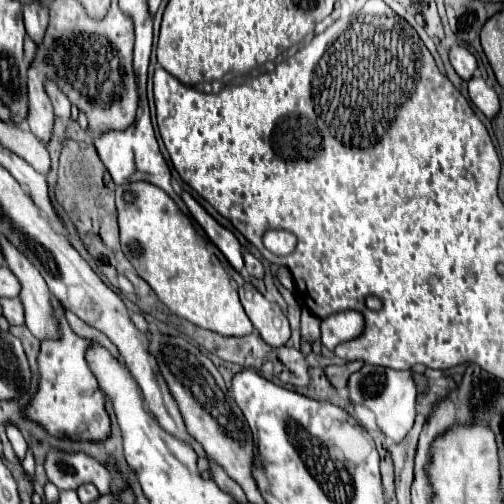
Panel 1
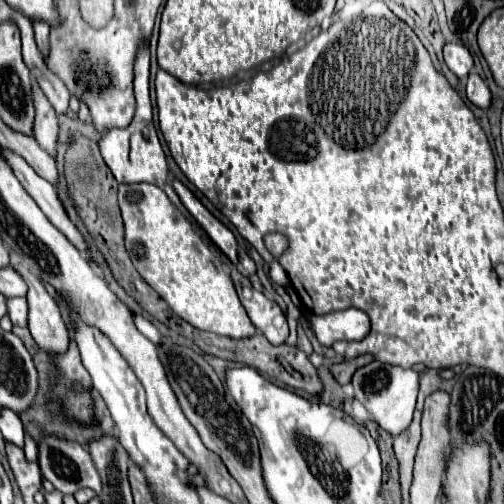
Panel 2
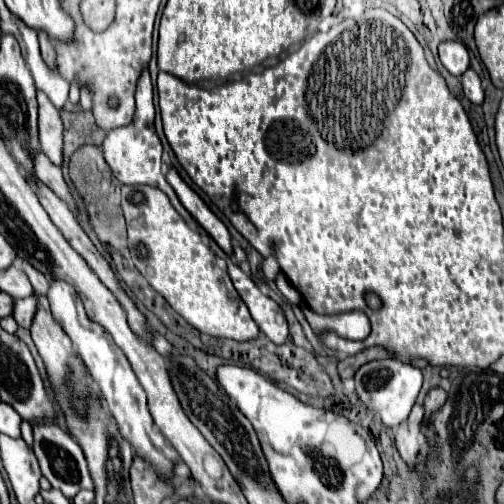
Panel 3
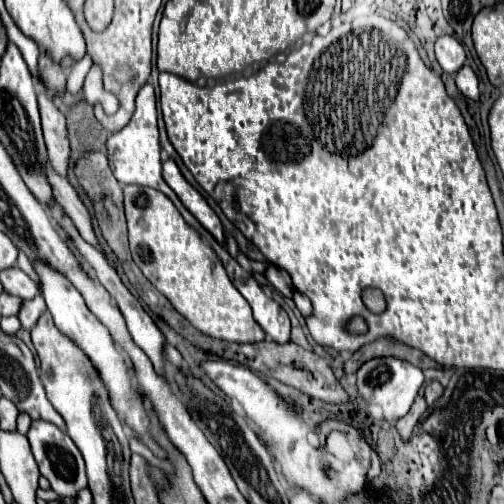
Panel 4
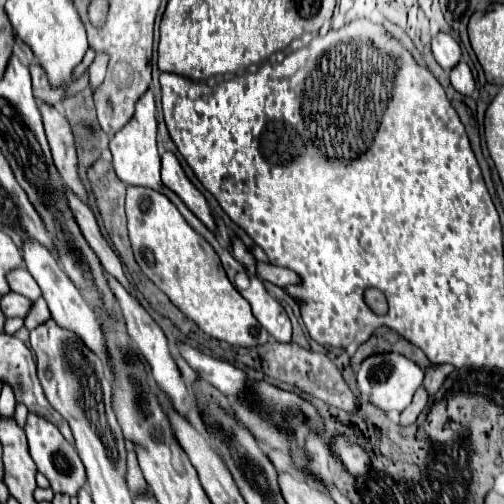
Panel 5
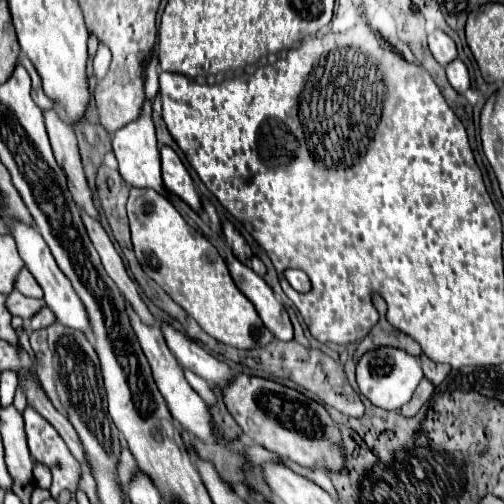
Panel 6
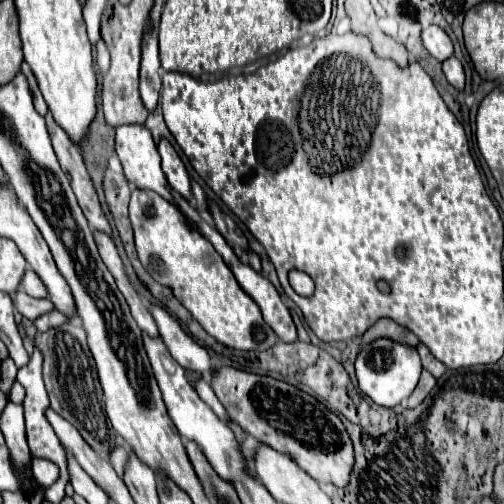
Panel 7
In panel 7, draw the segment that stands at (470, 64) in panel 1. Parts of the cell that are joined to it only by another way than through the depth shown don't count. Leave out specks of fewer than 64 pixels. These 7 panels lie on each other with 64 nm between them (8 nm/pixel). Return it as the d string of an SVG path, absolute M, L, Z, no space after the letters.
M430 26L422 32L422 40L424 40L424 46L426 50L438 60L438 62L444 62L448 60L452 54L454 54L454 46L452 46L452 40L450 36L440 28L440 26Z

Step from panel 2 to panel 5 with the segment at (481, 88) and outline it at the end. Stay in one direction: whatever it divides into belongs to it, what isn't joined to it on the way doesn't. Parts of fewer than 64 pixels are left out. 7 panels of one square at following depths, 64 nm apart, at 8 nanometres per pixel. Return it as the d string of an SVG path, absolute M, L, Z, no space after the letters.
M460 62L452 72L450 72L450 80L452 80L452 86L464 94L464 96L472 96L474 90L476 90L476 82L474 82L474 76L468 68L466 62Z

